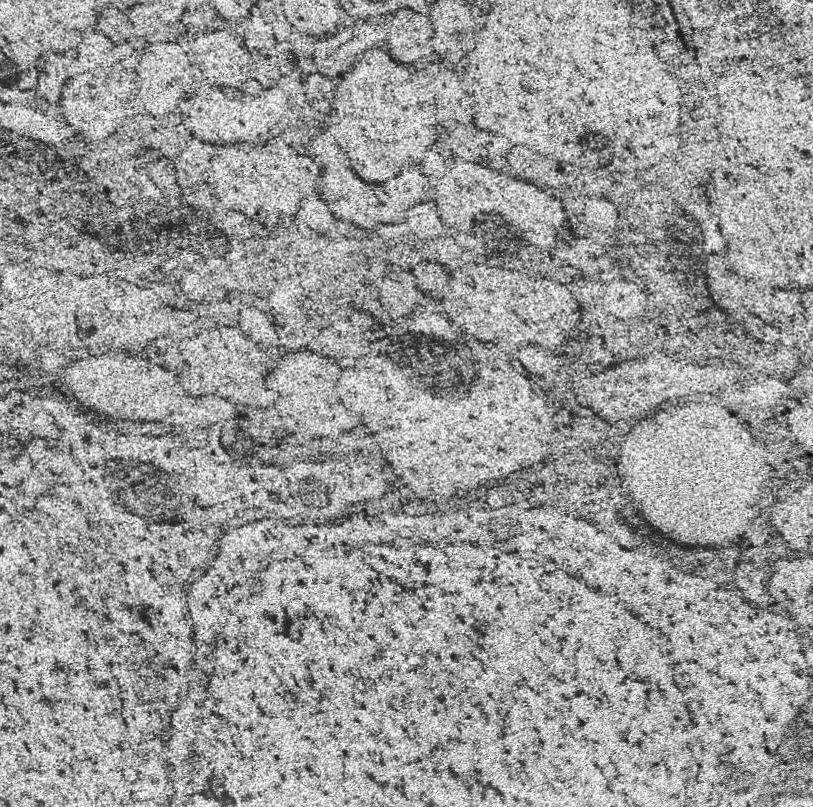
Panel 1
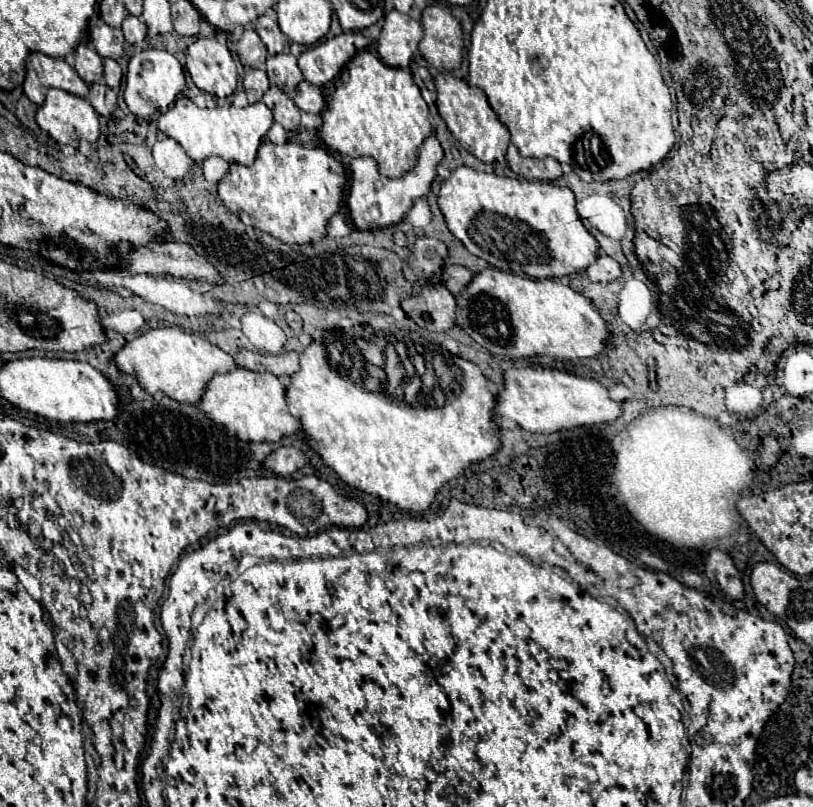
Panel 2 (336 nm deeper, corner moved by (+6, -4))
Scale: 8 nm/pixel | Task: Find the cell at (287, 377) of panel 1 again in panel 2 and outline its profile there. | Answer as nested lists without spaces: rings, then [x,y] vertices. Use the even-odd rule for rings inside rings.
[[[237,367],[223,375],[215,375],[203,399],[199,401],[199,409],[241,441],[277,443],[301,429],[301,421],[289,415],[285,403],[285,385],[281,383],[281,379],[273,373],[257,373],[243,367]]]

